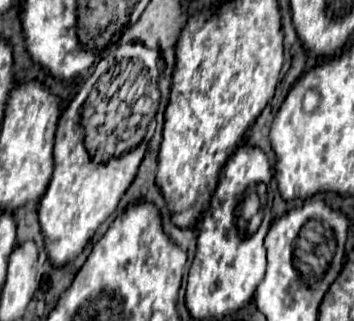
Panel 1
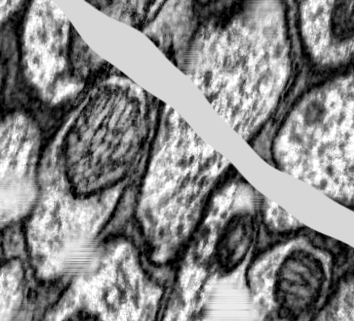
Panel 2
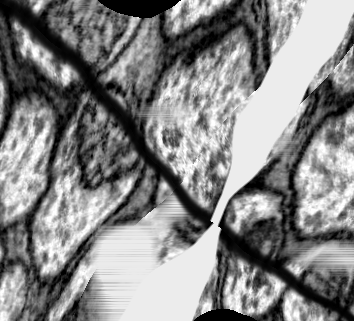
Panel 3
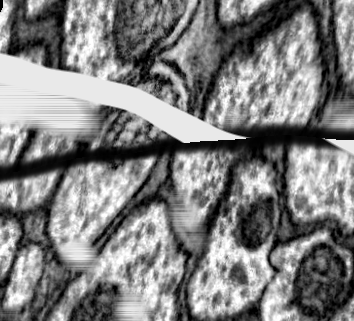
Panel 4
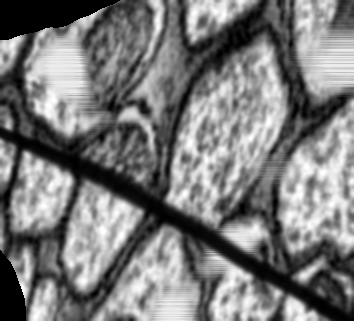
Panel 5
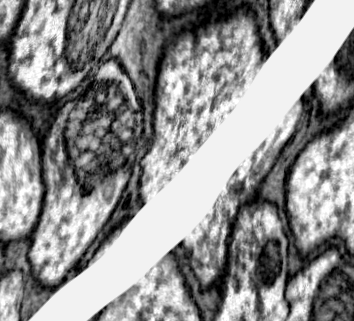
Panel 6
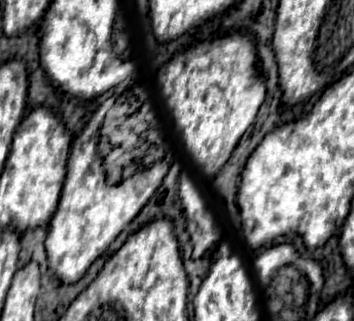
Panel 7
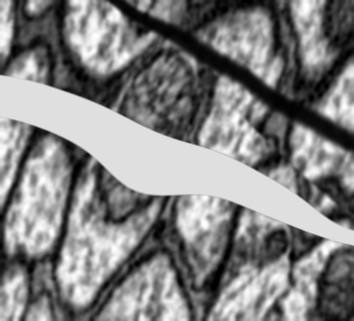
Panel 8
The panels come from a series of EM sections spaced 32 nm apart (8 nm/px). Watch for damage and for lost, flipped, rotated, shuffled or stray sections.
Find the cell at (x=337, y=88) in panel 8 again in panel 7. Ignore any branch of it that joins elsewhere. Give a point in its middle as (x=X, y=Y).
(x=302, y=176)

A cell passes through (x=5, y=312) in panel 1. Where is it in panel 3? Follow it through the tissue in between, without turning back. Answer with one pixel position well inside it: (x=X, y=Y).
(x=10, y=301)

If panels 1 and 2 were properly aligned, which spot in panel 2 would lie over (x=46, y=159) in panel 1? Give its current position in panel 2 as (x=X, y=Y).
(x=29, y=183)

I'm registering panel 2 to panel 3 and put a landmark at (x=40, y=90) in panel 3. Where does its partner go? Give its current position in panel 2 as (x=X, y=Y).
(x=29, y=112)

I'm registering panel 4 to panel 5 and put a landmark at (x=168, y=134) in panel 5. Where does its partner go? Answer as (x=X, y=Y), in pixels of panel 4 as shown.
(x=199, y=103)

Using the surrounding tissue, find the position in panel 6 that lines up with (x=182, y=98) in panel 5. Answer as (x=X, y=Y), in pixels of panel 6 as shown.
(x=156, y=59)

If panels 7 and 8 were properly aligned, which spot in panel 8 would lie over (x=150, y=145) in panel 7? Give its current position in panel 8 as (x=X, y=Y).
(x=168, y=124)

